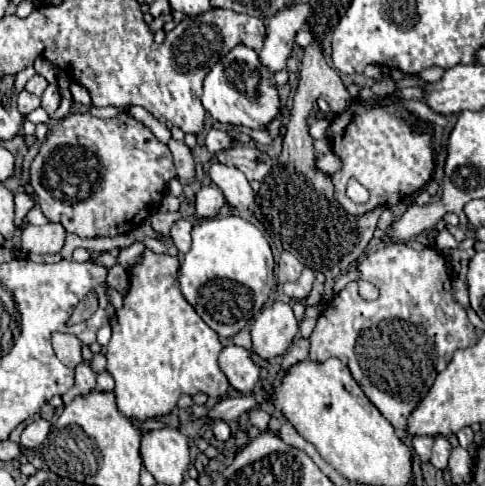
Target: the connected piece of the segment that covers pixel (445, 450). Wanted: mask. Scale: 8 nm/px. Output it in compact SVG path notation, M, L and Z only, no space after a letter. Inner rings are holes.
M439 436L435 440L435 446L433 446L433 454L431 454L431 464L439 470L445 470L447 468L447 460L449 460L449 454L451 454L451 444L447 438Z

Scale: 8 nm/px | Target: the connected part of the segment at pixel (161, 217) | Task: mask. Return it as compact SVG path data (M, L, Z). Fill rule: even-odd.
M157 212L151 216L151 224L155 232L161 232L163 236L169 232L169 226L175 222L173 218L181 218L181 212Z

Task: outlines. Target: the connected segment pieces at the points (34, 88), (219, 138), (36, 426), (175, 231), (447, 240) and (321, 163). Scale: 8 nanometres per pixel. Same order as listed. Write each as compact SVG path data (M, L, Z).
M35 74L35 76L27 82L27 86L25 86L25 90L31 92L31 94L35 94L35 96L41 96L45 88L47 88L47 80L45 80L43 76L39 76L39 74Z
M211 128L209 134L207 134L207 138L205 138L205 144L207 144L207 150L215 154L215 152L221 152L221 150L231 148L235 144L235 140L231 136L227 136L223 130Z
M33 420L31 424L27 424L27 428L21 434L21 446L23 448L35 448L39 446L49 434L49 422L47 420Z
M181 218L181 220L177 220L173 226L171 226L171 240L173 240L173 244L177 246L177 250L181 252L181 254L185 254L189 248L191 248L191 228L193 228L193 224L189 222L189 220L185 220L185 218Z
M443 229L438 233L435 243L437 246L445 250L455 249L459 246L459 242L455 240L447 229Z
M327 152L327 154L315 158L315 166L317 166L317 170L321 170L325 174L331 174L331 172L339 170L339 158L333 152Z

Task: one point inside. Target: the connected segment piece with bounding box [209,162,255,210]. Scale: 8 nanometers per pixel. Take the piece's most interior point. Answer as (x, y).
(238, 193)

